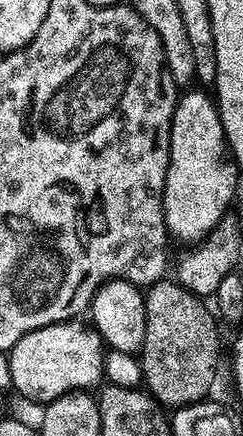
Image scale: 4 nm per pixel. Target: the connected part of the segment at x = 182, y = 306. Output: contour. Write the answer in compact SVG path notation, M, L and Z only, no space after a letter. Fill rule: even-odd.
M173 278L148 285L145 292L147 330L139 353L144 387L162 406L176 410L182 404L199 404L213 388L217 376L218 321L209 317L202 301ZM217 323L217 324L216 324Z

